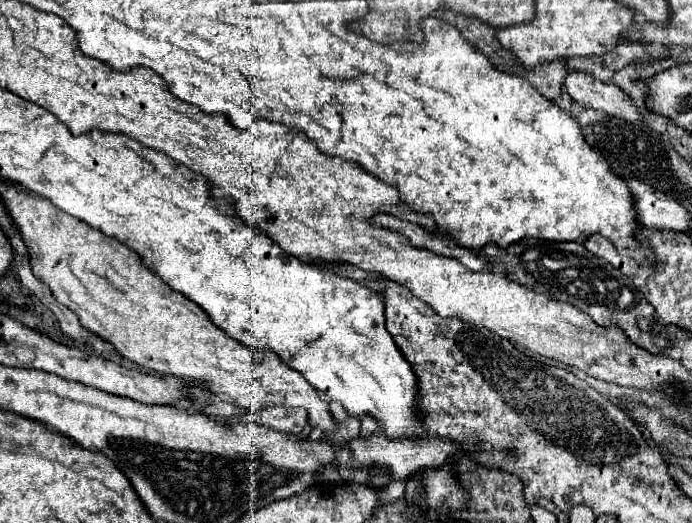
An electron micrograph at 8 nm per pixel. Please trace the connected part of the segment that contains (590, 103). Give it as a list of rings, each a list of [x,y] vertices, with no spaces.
[[[573,71],[565,79],[567,93],[583,107],[591,107],[597,111],[603,111],[611,117],[619,117],[623,121],[629,121],[633,125],[643,123],[643,115],[633,105],[631,97],[623,93],[615,83],[603,83],[593,79],[587,73]]]

